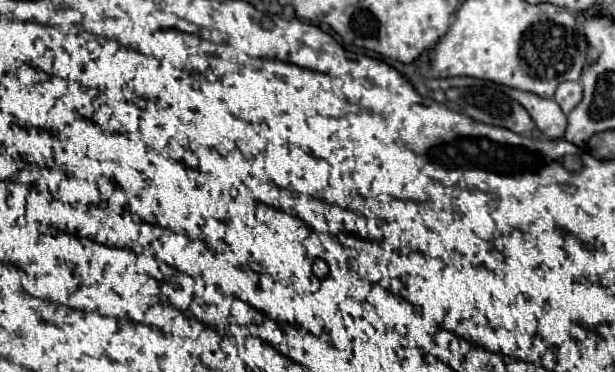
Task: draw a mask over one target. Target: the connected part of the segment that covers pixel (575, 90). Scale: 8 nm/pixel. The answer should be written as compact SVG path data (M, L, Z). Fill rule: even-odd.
M562 82L554 94L554 100L560 104L562 112L568 114L582 100L582 84L580 82Z

